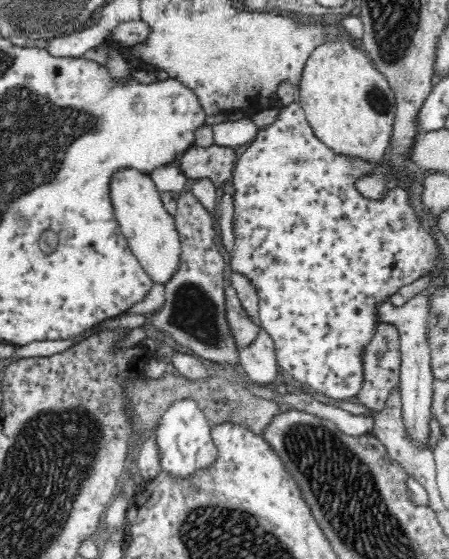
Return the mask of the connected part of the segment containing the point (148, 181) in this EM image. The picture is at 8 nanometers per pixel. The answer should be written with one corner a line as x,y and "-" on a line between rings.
130,167
116,169
110,173
109,197
117,222
134,256
154,282
165,284
179,261
178,234
174,229
173,216
164,208
152,178

